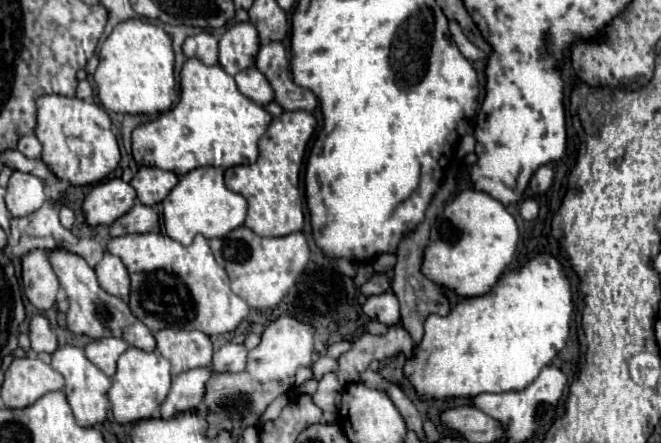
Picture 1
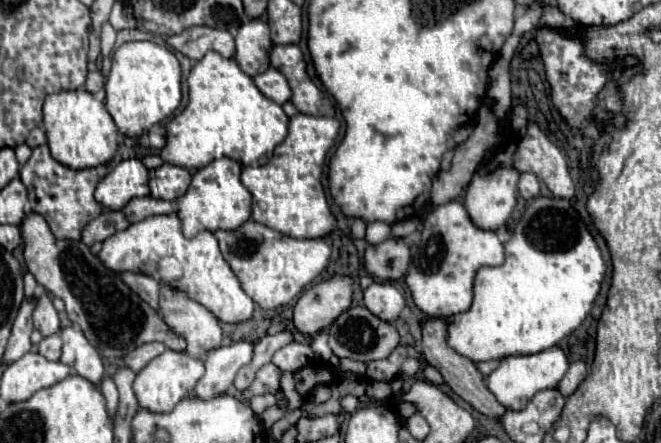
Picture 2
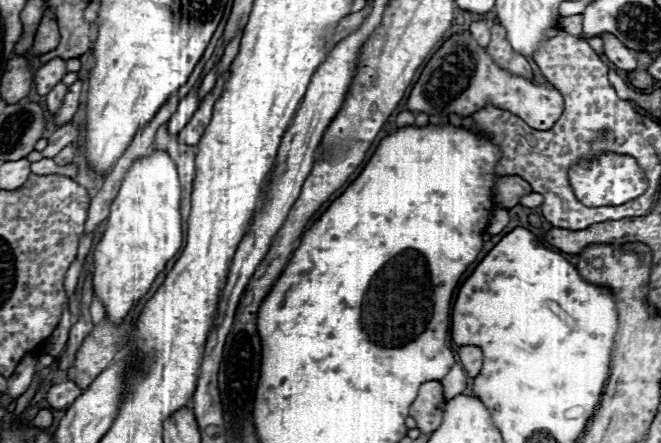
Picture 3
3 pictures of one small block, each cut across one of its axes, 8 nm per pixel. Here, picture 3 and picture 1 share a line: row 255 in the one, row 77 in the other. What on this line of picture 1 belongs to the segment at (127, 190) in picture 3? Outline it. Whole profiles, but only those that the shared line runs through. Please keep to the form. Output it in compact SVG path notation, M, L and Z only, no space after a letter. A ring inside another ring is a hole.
M146 20L120 22L100 48L100 66L94 72L98 98L108 112L160 114L176 100L174 50L170 36Z

